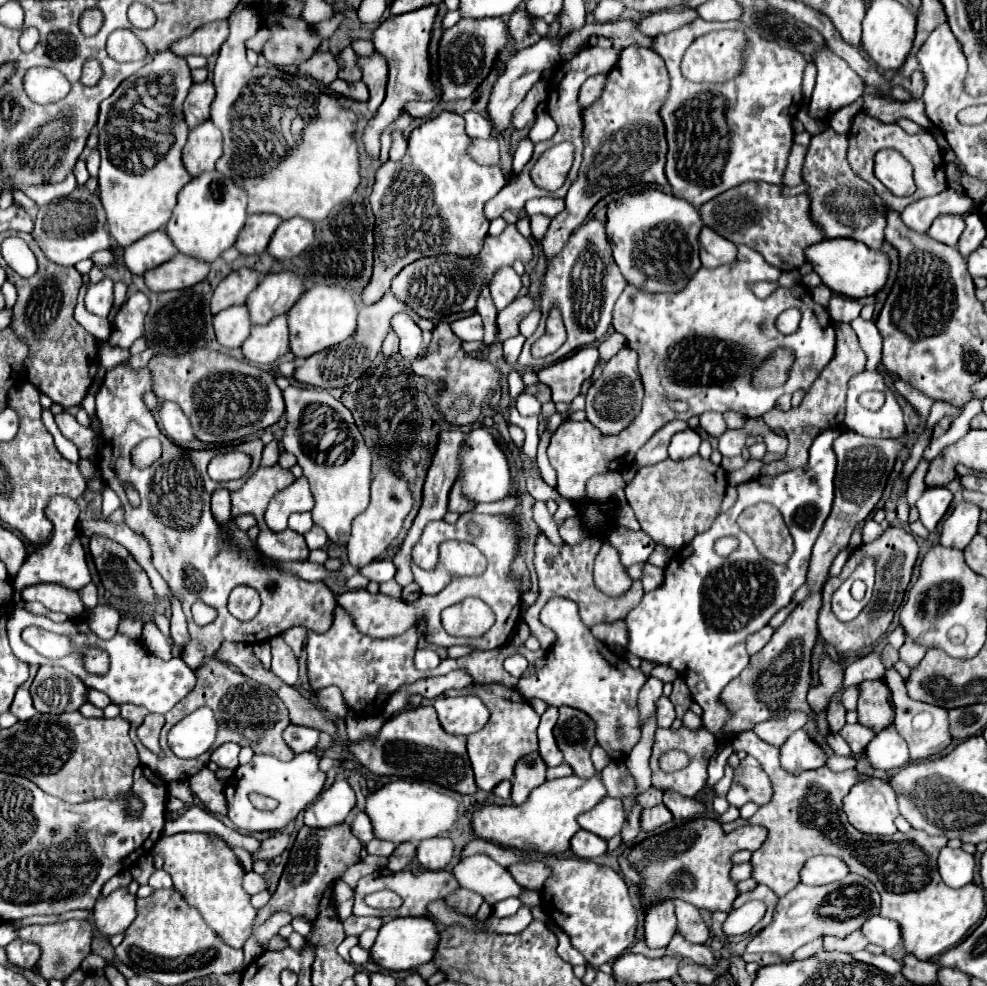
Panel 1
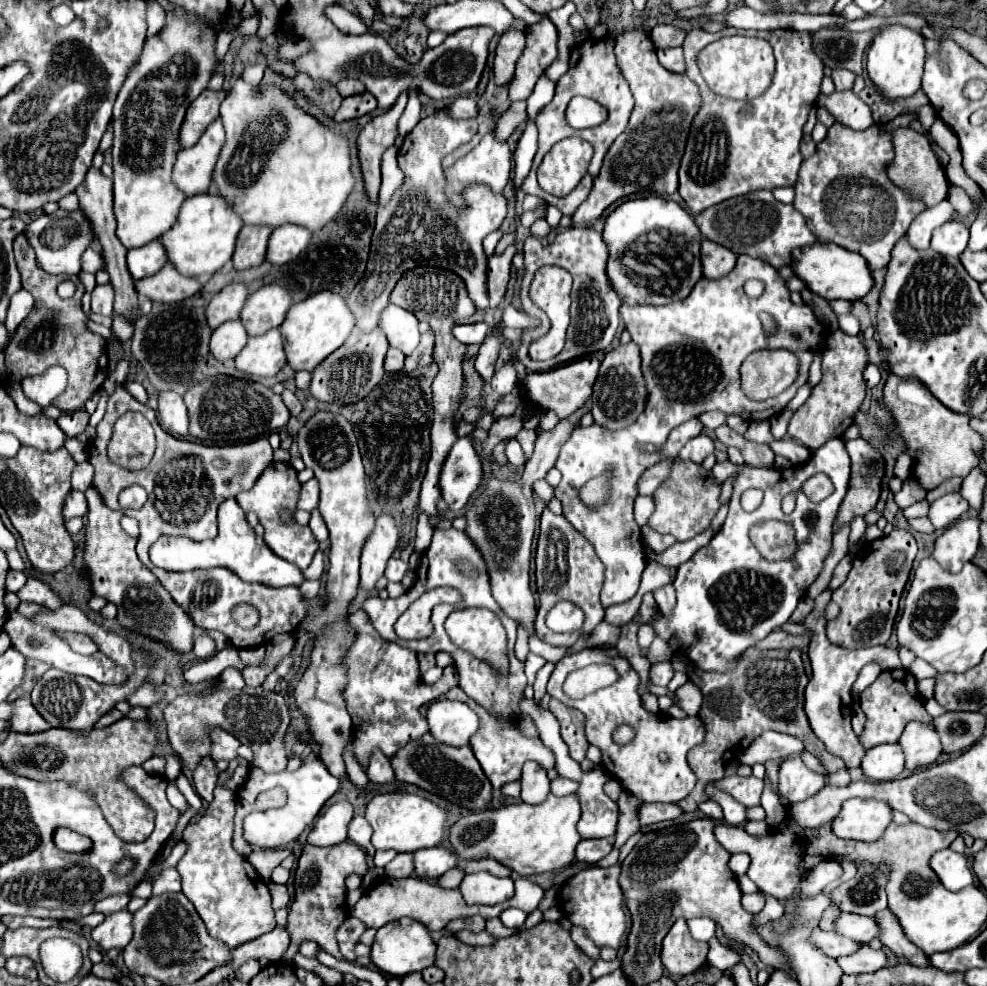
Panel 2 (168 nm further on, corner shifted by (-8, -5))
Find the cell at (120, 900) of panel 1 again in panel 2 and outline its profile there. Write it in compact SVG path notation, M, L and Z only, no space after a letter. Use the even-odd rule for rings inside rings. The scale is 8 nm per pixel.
M122 909L108 915L98 927L94 927L92 939L106 951L112 947L126 947L132 939L132 929L132 913Z

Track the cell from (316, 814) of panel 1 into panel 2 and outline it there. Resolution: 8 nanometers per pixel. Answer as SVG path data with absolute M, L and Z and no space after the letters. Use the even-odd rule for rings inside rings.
M346 799L336 801L316 819L316 823L308 835L308 843L328 847L328 845L346 841L348 823L352 821L352 817L354 817L354 805Z

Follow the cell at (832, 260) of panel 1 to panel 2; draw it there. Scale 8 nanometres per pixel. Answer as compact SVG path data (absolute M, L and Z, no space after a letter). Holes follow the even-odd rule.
M814 243L804 249L796 249L792 269L794 273L808 283L808 289L818 293L824 299L846 299L846 301L858 301L868 295L868 291L874 287L874 277L868 267L868 261L854 251L842 249L834 243Z

